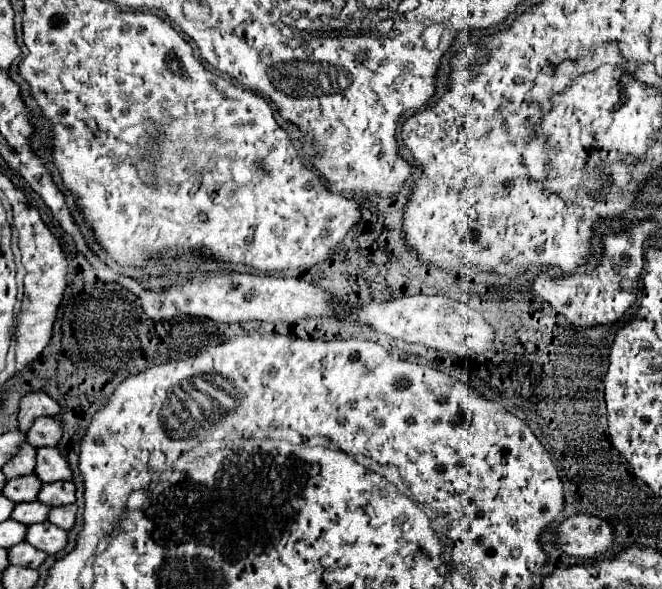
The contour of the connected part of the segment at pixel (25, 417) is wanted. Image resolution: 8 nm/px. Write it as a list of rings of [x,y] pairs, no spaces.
[[[29,393],[21,399],[21,411],[19,411],[19,429],[27,431],[29,425],[37,417],[55,417],[61,413],[61,405],[51,399],[47,393]]]

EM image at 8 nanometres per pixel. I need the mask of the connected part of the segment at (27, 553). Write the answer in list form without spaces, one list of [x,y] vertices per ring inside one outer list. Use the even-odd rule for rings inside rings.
[[[27,541],[15,545],[9,549],[9,561],[11,565],[19,565],[19,567],[31,567],[31,569],[39,569],[39,565],[47,559],[45,551],[35,549],[33,545],[29,545]]]

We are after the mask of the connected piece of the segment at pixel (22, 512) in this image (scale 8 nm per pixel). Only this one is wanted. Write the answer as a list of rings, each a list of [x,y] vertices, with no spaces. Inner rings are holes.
[[[35,501],[35,503],[19,503],[13,509],[11,519],[19,521],[19,523],[25,523],[25,525],[45,523],[47,517],[49,517],[49,511],[51,511],[51,507],[45,505],[45,503],[41,503],[41,501]]]

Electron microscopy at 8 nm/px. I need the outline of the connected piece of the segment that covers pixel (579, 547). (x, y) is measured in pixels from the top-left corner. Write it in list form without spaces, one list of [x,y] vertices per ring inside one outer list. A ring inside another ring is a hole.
[[[573,515],[557,527],[559,549],[571,557],[595,557],[611,551],[613,529],[599,517]]]

